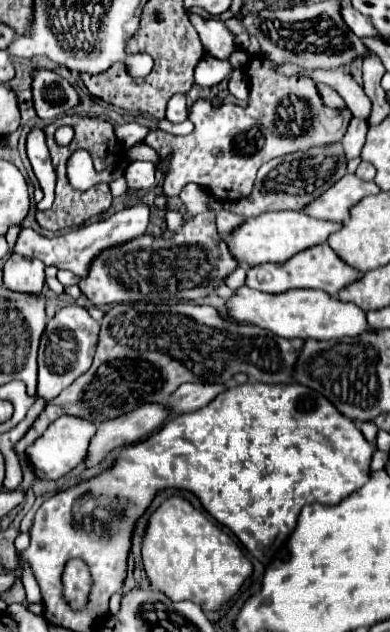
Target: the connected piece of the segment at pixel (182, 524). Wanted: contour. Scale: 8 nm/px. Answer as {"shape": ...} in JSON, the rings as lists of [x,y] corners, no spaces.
{"shape":[[[178,496],[166,500],[150,516],[142,544],[142,560],[154,588],[164,592],[170,600],[190,600],[206,612],[216,612],[226,606],[254,572],[252,562],[244,556],[240,546],[200,510]]]}

